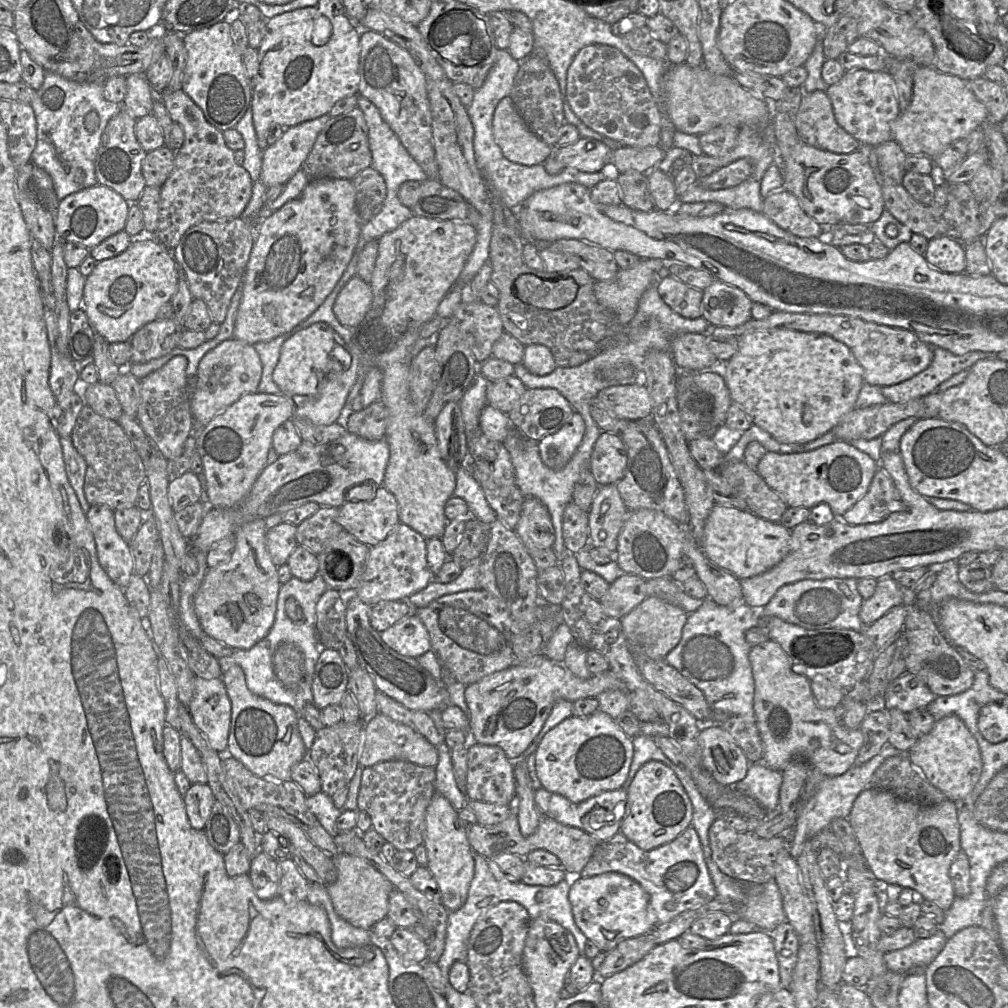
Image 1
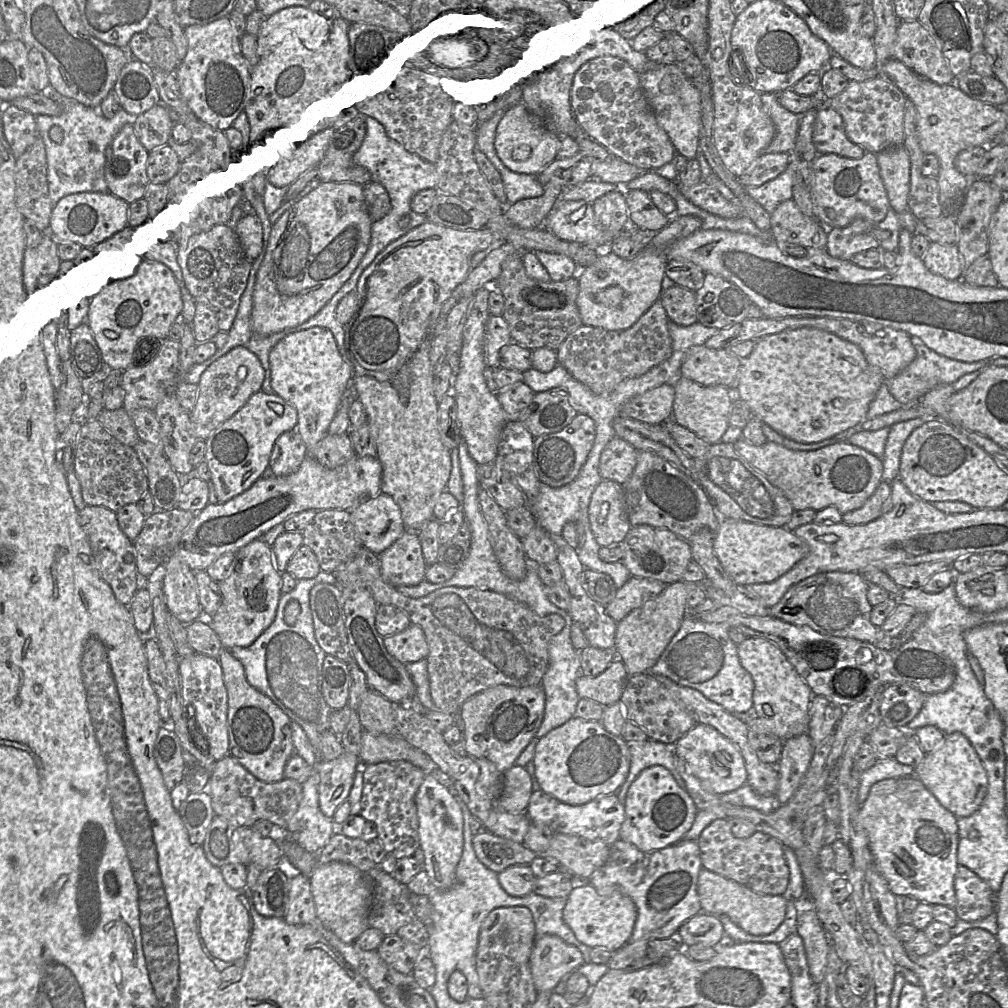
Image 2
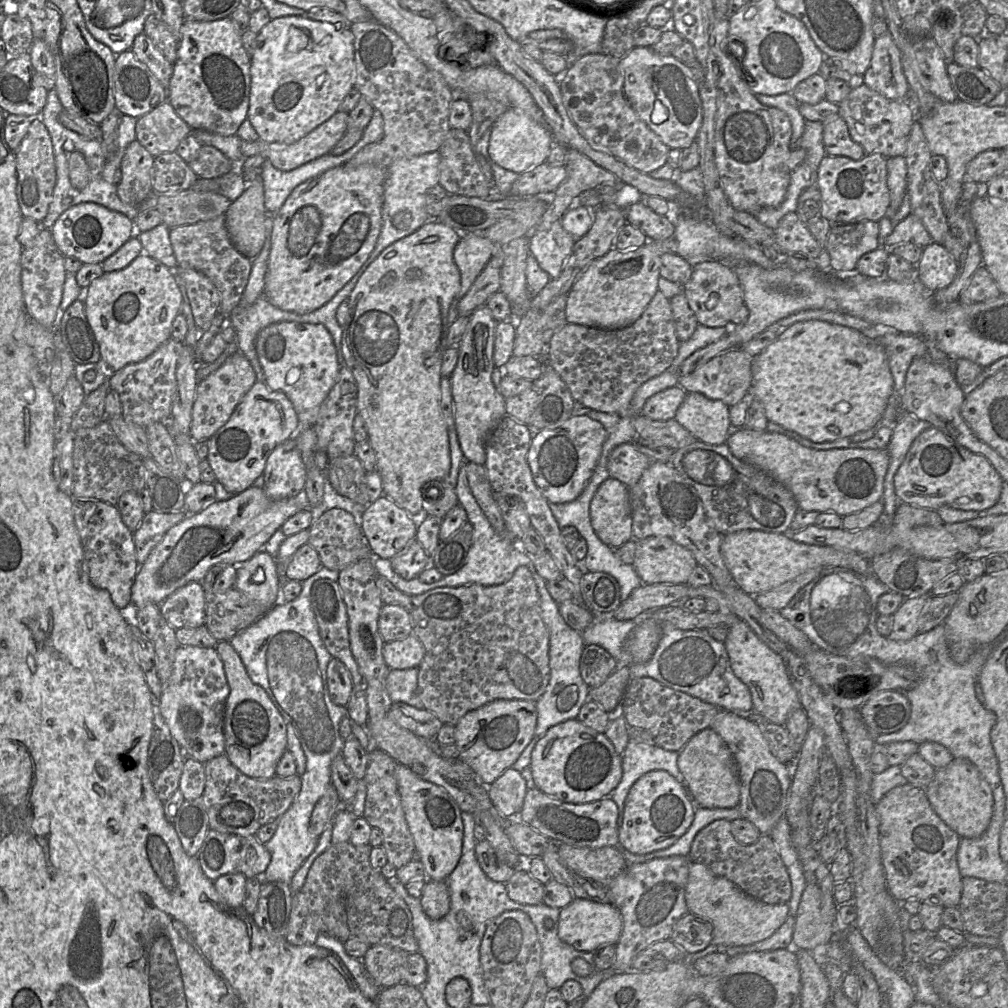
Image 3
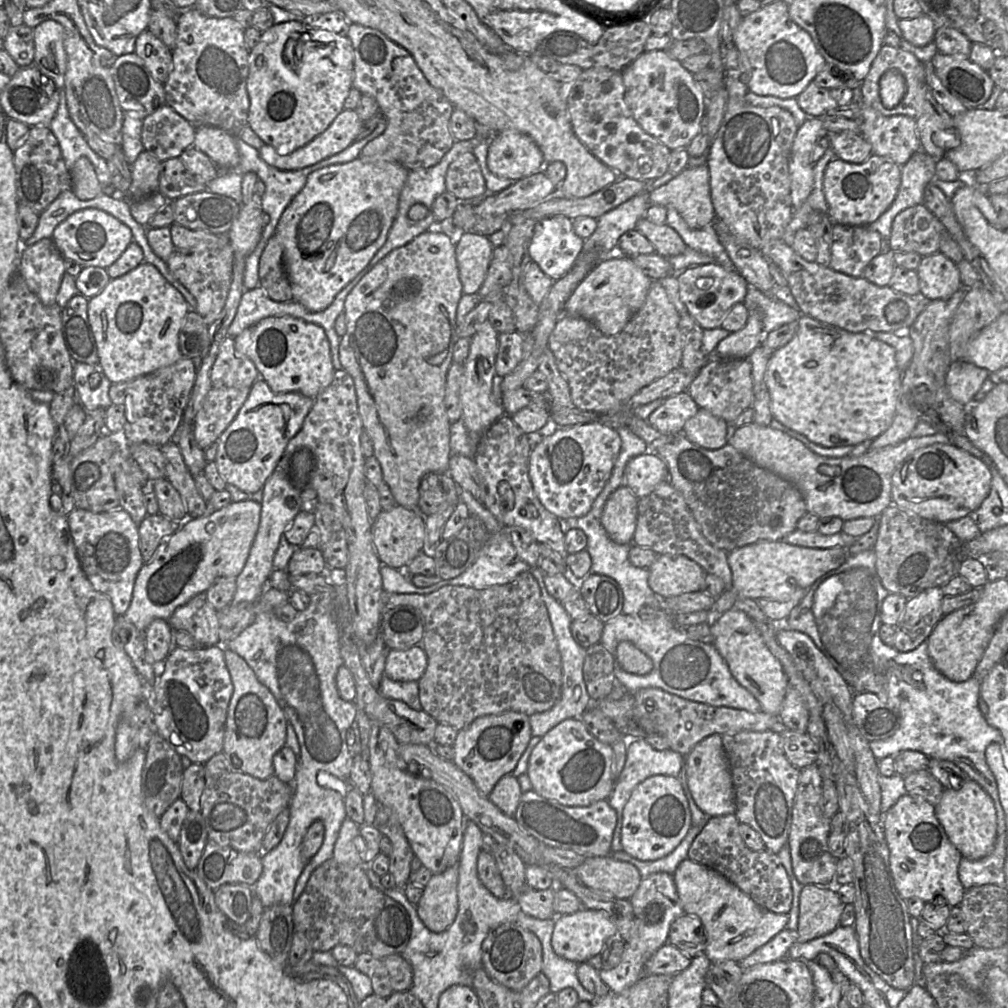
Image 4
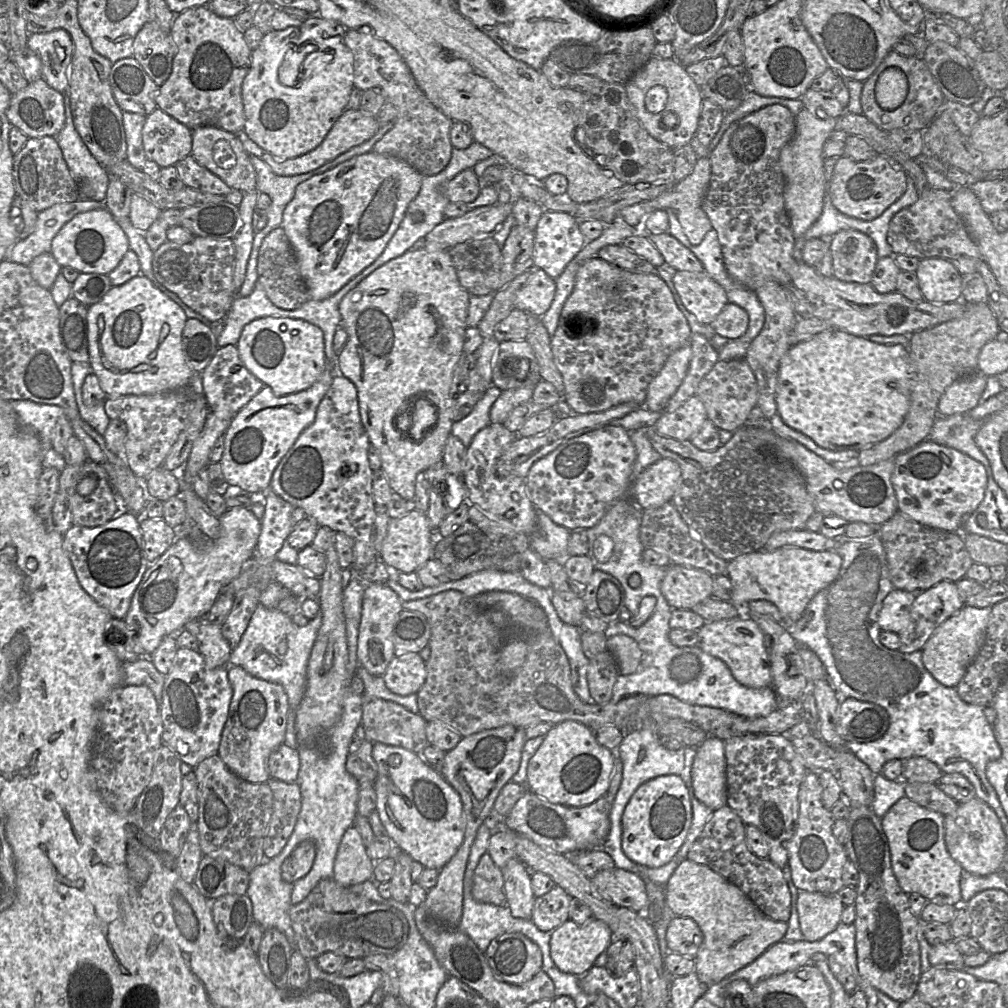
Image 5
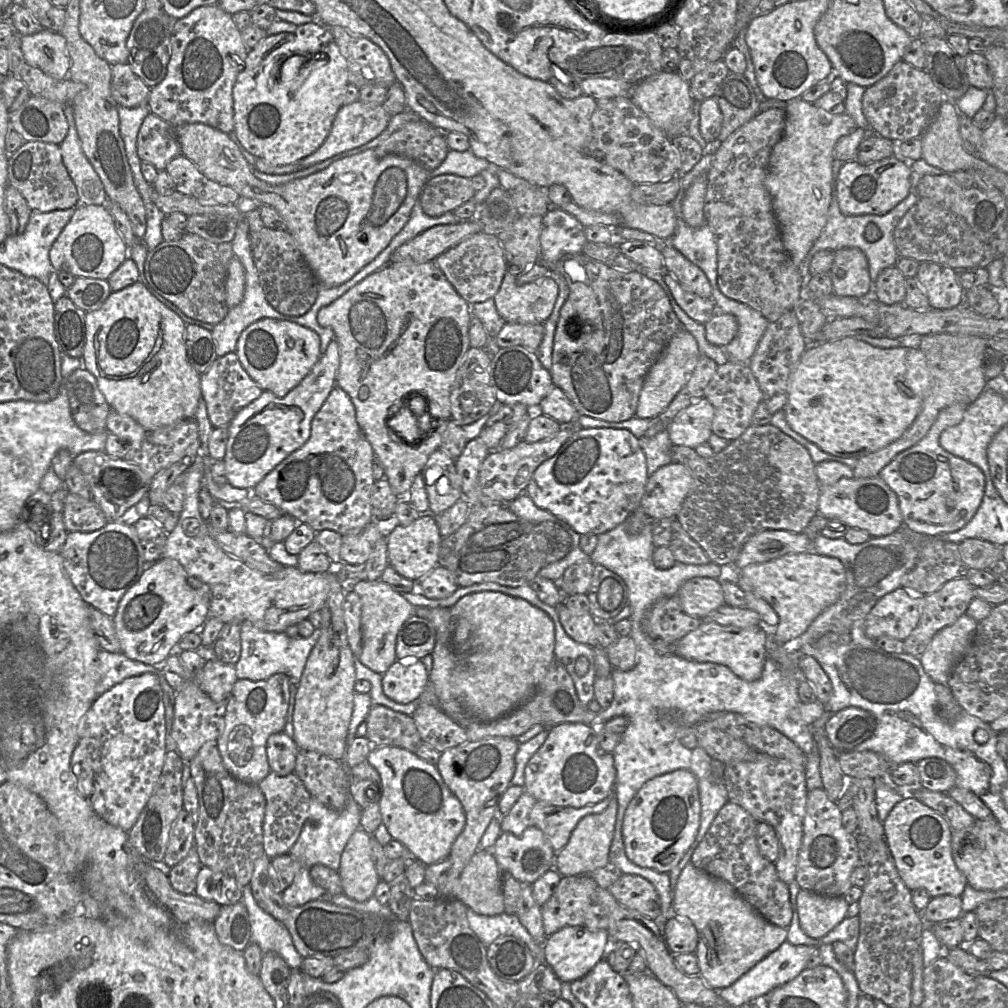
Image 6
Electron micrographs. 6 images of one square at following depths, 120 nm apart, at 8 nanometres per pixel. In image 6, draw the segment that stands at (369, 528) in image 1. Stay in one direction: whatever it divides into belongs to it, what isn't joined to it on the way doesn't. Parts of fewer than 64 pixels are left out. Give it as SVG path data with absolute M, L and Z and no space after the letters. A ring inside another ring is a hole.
M431 513L422 514L417 520L407 526L402 526L395 522L392 525L389 524L387 534L389 565L404 578L419 582L438 566L442 539L435 516Z

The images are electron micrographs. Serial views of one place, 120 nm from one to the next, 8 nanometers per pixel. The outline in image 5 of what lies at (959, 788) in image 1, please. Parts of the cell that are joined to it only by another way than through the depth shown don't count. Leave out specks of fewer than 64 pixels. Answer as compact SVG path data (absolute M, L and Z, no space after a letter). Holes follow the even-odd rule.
M974 797L959 804L953 813L944 816L944 827L947 850L964 871L985 876L1001 867L1006 852L1006 836L995 811L986 802Z

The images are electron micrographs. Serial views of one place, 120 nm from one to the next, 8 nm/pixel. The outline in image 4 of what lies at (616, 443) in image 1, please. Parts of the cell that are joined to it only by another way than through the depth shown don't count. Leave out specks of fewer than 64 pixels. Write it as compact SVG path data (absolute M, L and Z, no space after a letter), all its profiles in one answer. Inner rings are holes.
M647 452L631 458L623 473L624 484L637 498L650 494L656 486L668 480L664 460L655 452Z

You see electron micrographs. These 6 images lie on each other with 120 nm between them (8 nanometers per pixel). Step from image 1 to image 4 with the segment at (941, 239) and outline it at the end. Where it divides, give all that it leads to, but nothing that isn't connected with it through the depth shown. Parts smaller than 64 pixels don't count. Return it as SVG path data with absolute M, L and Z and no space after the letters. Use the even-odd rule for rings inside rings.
M940 251L922 257L916 271L920 294L931 301L948 299L963 288L957 264Z

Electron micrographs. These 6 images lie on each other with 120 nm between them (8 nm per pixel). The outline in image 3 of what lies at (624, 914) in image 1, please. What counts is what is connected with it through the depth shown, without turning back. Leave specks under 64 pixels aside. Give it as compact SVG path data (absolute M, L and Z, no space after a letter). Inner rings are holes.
M574 897L569 905L560 910L558 937L578 951L594 952L602 946L616 945L622 929L621 914L612 904L602 904Z

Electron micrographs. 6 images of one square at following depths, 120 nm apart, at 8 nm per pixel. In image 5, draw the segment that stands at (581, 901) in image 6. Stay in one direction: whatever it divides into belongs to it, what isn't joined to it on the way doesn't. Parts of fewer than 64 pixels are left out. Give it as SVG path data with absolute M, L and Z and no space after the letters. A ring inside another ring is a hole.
M560 886L553 888L534 900L531 921L543 932L552 932L569 919L572 897Z

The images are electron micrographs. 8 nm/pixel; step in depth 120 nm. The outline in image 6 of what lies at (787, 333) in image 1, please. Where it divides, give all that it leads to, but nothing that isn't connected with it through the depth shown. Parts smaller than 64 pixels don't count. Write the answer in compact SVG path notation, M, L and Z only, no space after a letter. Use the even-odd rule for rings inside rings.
M854 337L811 343L802 355L788 384L784 406L786 421L795 432L821 450L841 458L860 459L899 439L918 416L931 384L924 353L918 347L880 348Z

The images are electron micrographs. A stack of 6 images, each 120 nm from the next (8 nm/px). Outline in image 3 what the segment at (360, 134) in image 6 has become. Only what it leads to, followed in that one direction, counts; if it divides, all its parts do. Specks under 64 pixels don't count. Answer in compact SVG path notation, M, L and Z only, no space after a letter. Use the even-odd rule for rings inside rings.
M339 111L295 143L267 143L262 140L257 140L256 142L242 141L240 150L245 157L261 155L270 161L276 169L291 171L323 155L329 154L347 132L347 120L348 113Z

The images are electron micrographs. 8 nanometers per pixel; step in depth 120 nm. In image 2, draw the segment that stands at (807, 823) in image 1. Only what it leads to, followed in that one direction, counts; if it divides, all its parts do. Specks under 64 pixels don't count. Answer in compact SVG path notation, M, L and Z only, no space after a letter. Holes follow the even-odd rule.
M894 757L884 760L877 759L869 769L860 773L858 803L862 805L868 797L870 788L876 782L889 778L903 778L914 775L914 768L899 763Z

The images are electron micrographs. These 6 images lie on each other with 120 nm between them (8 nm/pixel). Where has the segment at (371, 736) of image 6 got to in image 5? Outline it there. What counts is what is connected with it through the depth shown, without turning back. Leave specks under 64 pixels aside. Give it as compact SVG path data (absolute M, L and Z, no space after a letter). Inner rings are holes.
M367 693L362 694L362 710L361 726L364 730L365 740L371 743L380 742L402 747L415 754L420 754L428 745L427 721L419 713L412 713L395 702L383 700Z

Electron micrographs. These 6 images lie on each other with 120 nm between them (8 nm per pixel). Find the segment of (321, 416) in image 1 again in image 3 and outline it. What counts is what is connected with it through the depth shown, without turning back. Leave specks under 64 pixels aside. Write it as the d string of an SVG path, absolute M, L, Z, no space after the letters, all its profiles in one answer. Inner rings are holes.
M278 322L265 327L258 334L256 341L256 350L259 363L264 374L264 382L273 391L283 392L292 402L297 414L300 428L294 439L301 453L302 461L306 469L306 483L304 494L308 502L309 509L314 513L323 513L329 509L323 508L326 474L322 474L316 463L315 453L317 450L316 433L313 425L316 421L320 406L328 396L334 386L340 371L340 365L337 359L337 351L329 331L322 324L308 324L298 322Z

